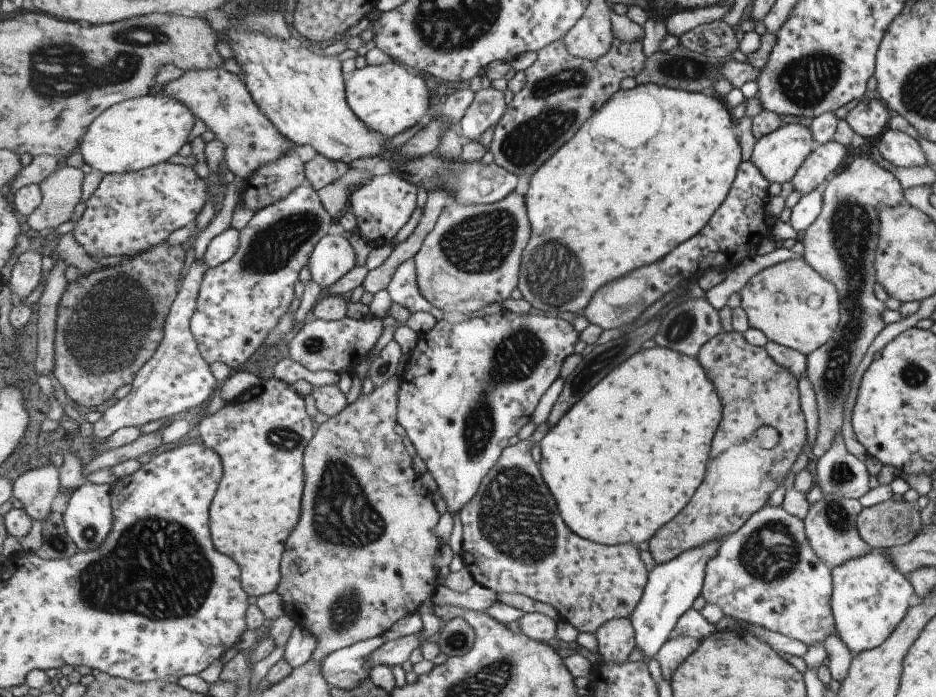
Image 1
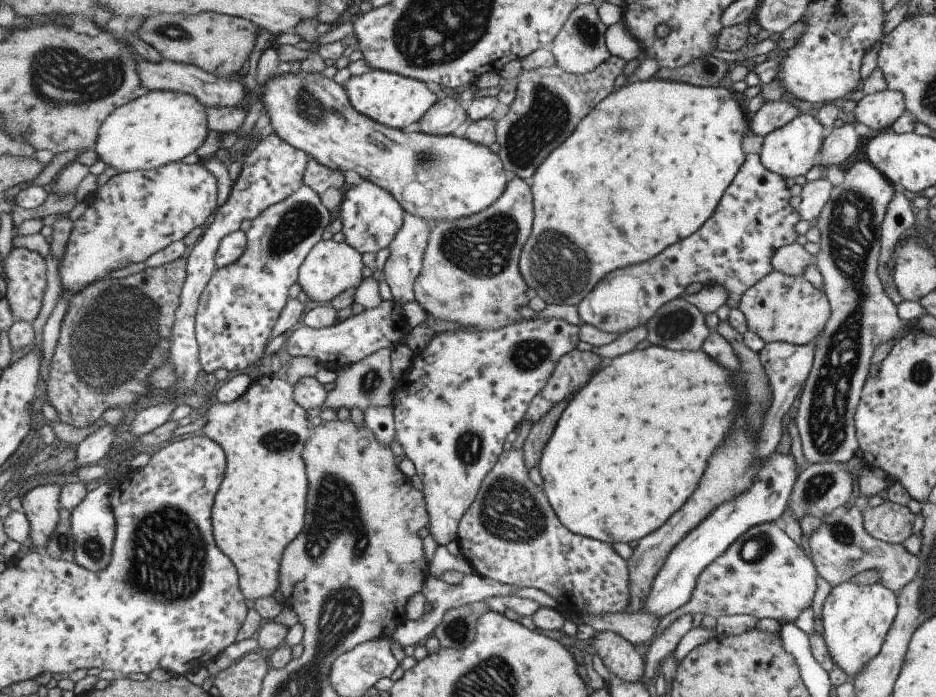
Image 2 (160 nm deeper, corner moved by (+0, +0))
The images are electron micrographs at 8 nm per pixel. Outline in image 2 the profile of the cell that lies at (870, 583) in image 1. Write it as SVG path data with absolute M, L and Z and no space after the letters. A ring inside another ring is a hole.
M841 582L831 588L831 592L821 612L821 628L827 652L837 668L841 668L849 681L880 652L881 644L897 614L897 593L881 584L853 584Z

